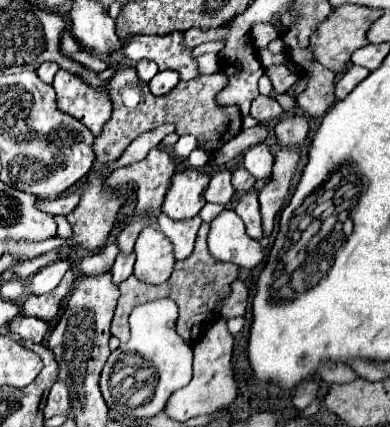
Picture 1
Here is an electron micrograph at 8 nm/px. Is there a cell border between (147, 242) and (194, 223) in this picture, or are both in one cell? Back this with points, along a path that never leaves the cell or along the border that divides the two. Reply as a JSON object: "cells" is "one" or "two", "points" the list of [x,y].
{"cells":"two","points":[[156,225],[157,228],[171,241],[176,261]]}

